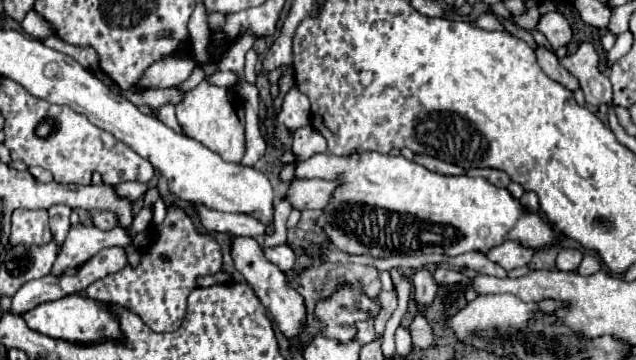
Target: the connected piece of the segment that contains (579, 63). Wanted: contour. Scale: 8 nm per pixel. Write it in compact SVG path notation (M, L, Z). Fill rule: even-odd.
M581 43L575 55L559 60L561 65L579 79L589 105L613 105L611 83L599 71L599 55L591 43Z

